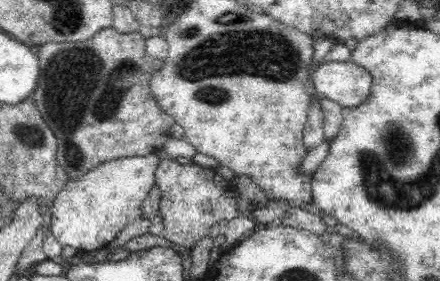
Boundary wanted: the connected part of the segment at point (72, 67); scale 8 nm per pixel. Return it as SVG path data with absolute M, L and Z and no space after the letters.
M113 26L100 29L92 39L77 42L45 43L37 53L40 75L32 100L44 123L52 129L58 143L56 160L69 179L77 180L105 162L126 157L147 157L161 149L171 136L174 120L153 99L150 81L157 63L147 54L146 38L137 30L119 33Z

